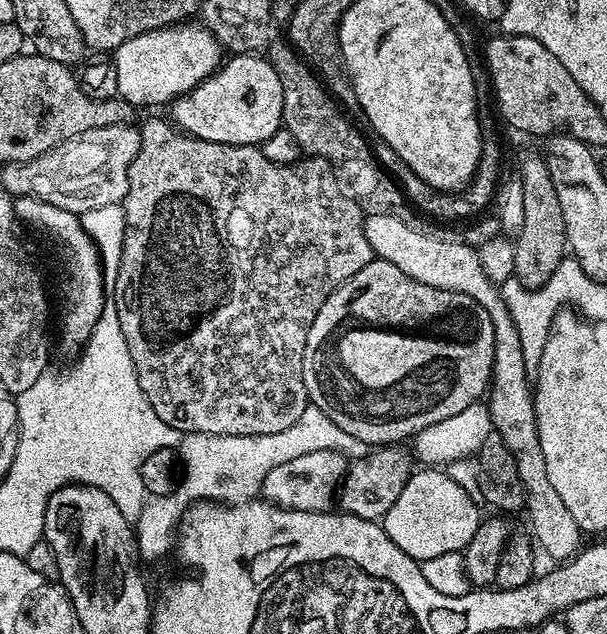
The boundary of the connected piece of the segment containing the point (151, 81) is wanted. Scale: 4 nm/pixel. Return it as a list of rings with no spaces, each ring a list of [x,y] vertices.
[[[191,24],[165,26],[162,30],[138,34],[113,51],[119,97],[131,107],[170,104],[219,69],[225,58],[219,39],[202,24],[187,25]]]

